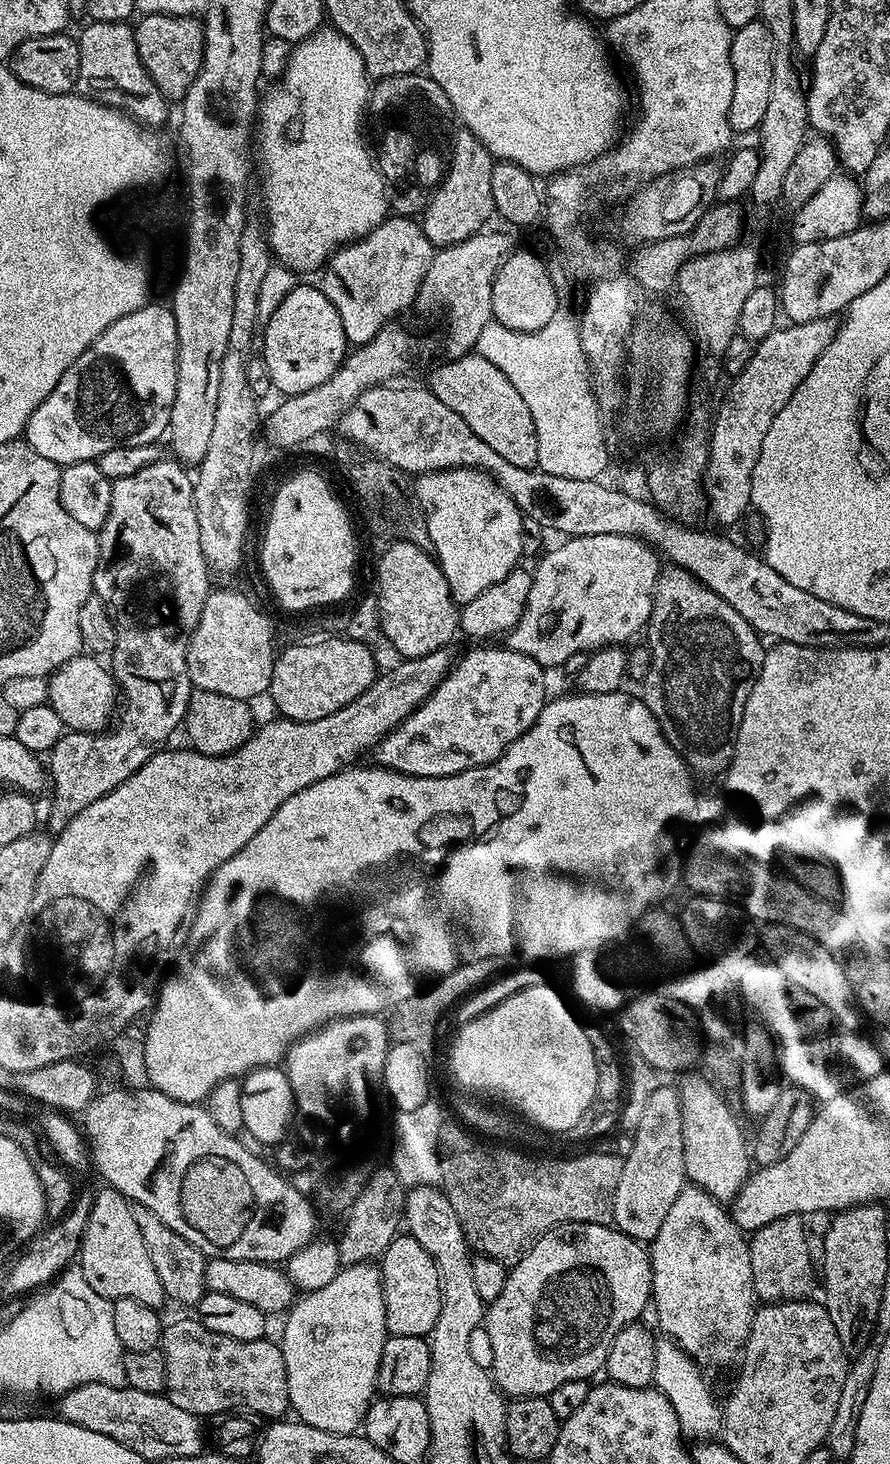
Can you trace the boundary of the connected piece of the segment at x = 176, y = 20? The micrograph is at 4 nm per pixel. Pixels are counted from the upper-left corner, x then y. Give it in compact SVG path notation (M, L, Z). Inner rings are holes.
M170 14L141 15L134 24L138 58L142 58L142 66L146 66L146 74L158 86L160 93L169 101L183 101L186 90L190 90L190 82L198 78L198 70L202 66L204 53L204 25L196 16L171 16Z

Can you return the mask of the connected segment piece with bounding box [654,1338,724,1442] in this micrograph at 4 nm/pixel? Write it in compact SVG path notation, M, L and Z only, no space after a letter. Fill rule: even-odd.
M667 1338L657 1339L654 1354L654 1387L670 1400L670 1406L674 1406L674 1414L678 1414L681 1433L692 1442L711 1441L724 1431L721 1405L718 1400L716 1404L700 1372L703 1372L701 1365L691 1360L676 1343Z

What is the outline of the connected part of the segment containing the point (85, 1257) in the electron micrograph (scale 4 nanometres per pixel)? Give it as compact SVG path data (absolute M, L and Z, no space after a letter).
M107 1186L101 1189L95 1193L81 1234L78 1267L86 1282L90 1282L90 1287L107 1300L134 1298L134 1302L142 1302L142 1306L163 1309L166 1297L162 1281L150 1263L150 1254L146 1254L146 1242L142 1242L142 1233L134 1223L132 1204L118 1190Z

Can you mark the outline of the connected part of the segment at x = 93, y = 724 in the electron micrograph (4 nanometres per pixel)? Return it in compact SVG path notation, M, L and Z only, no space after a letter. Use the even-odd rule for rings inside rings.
M81 654L70 658L47 677L48 703L58 718L62 718L65 729L74 732L102 732L109 727L110 717L118 704L118 685L111 671L100 664L103 663L97 657Z

